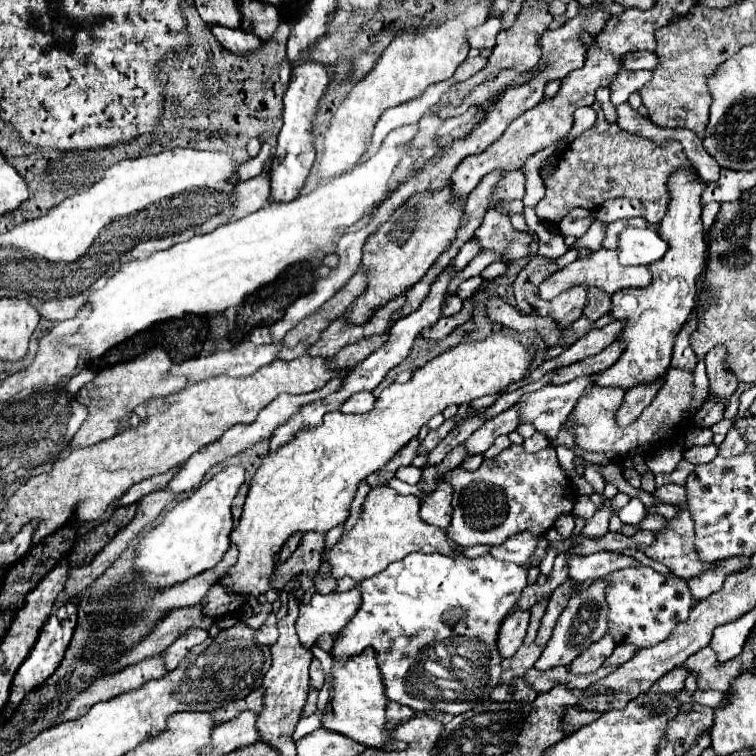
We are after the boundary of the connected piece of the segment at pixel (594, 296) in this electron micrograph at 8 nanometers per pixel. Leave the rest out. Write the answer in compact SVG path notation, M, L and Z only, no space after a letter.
M591 287L587 291L587 305L583 309L583 315L591 321L597 321L599 317L607 315L609 311L611 311L611 297L605 291Z

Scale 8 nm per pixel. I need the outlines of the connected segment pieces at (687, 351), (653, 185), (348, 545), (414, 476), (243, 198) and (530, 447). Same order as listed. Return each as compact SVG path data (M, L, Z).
M697 311L691 313L689 321L685 323L685 327L681 329L681 333L679 333L677 341L675 341L671 367L677 367L677 369L689 369L691 373L695 371L697 357L693 355L693 349L691 349L691 345L689 345L689 335L695 331L695 325L697 325Z
M599 109L595 125L561 153L553 173L545 179L547 191L535 207L535 213L539 213L543 223L557 225L573 207L597 209L609 199L629 197L643 203L645 213L641 217L655 225L667 213L667 179L675 169L691 169L691 163L687 163L679 143L667 143L665 147L659 147L651 139L631 135L619 129L615 123L609 123Z
M385 485L385 487L375 487L367 493L363 503L363 513L353 525L353 529L349 533L343 533L341 539L331 549L323 549L321 555L331 565L331 575L335 579L349 575L359 583L383 571L389 563L401 561L405 555L413 551L461 557L461 553L455 551L455 543L447 539L447 533L443 529L433 527L419 519L417 497L399 495L395 493L395 489Z
M415 465L399 467L399 471L395 473L395 477L397 477L397 479L401 479L401 481L405 481L405 483L415 485L415 483L419 483L419 479L421 479L421 469L419 469L419 467L415 467Z
M261 173L249 181L243 181L235 189L233 219L241 219L253 211L259 211L269 203L269 173Z
M535 433L533 437L525 439L525 443L523 443L523 449L525 449L527 453L537 453L537 451L541 451L541 449L545 449L545 447L549 447L549 441L547 441L541 433Z

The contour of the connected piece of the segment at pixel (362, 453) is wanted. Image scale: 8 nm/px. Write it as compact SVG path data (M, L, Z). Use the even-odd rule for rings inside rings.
M491 335L483 341L461 343L443 355L431 359L425 367L417 369L407 383L393 383L379 395L375 409L363 415L345 415L341 411L331 411L325 415L323 423L313 429L303 429L297 437L279 447L277 453L267 453L263 457L261 467L251 479L247 501L243 505L243 513L239 525L231 531L229 541L237 547L239 557L237 563L221 577L221 585L225 585L233 595L241 597L259 597L267 589L271 589L271 575L273 575L273 559L285 545L285 541L295 533L309 533L319 531L327 533L335 525L347 519L351 501L359 483L383 467L401 447L405 447L413 437L417 437L419 429L437 413L441 413L447 405L465 405L483 395L503 393L511 383L521 381L525 371L533 359L533 351L509 335Z

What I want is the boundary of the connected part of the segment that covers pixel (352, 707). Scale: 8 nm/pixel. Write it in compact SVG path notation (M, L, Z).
M367 647L363 653L353 655L345 661L335 661L331 675L333 675L331 699L329 699L327 713L321 719L325 729L347 735L367 747L377 747L377 749L405 749L407 747L401 741L391 741L389 731L383 727L387 723L385 719L387 697L385 697L385 687L381 681L379 667L377 667L375 651L371 647Z

